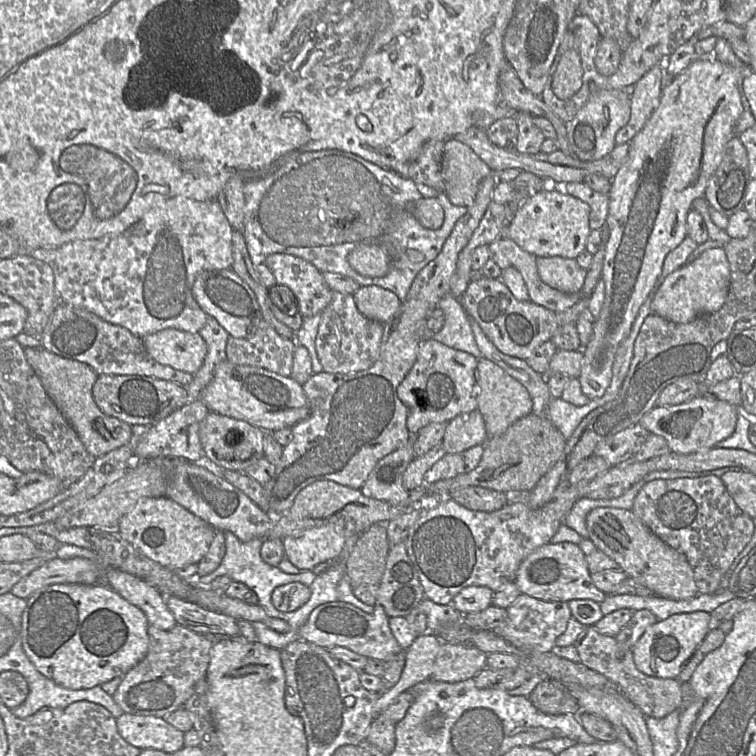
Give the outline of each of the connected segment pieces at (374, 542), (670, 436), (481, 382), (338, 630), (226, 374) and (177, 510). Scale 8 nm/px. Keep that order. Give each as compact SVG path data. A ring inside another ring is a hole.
M377 523L358 536L345 561L352 591L365 604L377 604L377 591L389 551L387 523Z
M702 395L671 406L655 406L639 421L650 433L663 437L670 450L679 454L692 454L709 450L735 431L739 407L722 400L708 399Z
M483 357L478 359L476 369L476 397L489 439L500 436L515 421L532 413L533 402L527 389L496 363Z
M337 600L316 607L300 627L298 635L299 639L324 648L345 647L367 658L388 661L403 650L391 632L389 618L382 606L368 614Z
M227 360L217 366L211 382L202 390L200 399L210 411L248 422L262 430L293 427L309 415L303 385L292 377L263 368L235 365Z
M166 496L140 499L121 518L116 530L148 558L172 570L187 564L198 564L208 552L216 533L204 520Z

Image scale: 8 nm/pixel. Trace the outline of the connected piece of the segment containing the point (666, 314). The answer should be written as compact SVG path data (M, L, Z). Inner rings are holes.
M723 247L704 251L697 259L670 273L651 304L652 313L676 323L718 311L724 305L730 285L730 267Z

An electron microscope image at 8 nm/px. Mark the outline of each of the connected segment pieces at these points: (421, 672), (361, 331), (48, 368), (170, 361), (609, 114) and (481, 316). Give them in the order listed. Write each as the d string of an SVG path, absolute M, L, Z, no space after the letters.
M430 632L417 636L412 645L405 649L405 666L399 681L388 691L380 693L374 705L374 714L381 714L402 692L415 684L429 679L436 656L443 642Z
M333 291L330 304L322 312L315 343L324 372L356 373L372 367L379 358L383 332L383 323L367 318L358 310L353 294Z
M43 347L24 348L27 362L33 368L47 394L75 429L85 449L95 458L128 444L133 438L132 426L103 413L92 396L98 374L87 364L65 358Z
M167 328L142 338L148 354L158 363L195 374L207 355L207 344L200 333Z
M598 89L593 92L574 118L565 123L570 155L585 162L605 157L616 146L615 135L627 124L630 113L631 95L628 89Z
M484 276L474 278L469 283L460 301L470 318L479 324L484 334L486 334L500 352L523 360L527 360L540 345L550 340L559 326L576 323L580 314L586 310L588 306L588 297L582 296L579 302L571 308L555 313L530 300L517 300L501 279L487 278Z

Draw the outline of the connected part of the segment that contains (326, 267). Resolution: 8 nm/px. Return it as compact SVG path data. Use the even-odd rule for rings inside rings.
M327 149L321 151L312 151L312 152L300 152L294 154L283 161L278 165L274 170L268 174L254 179L245 181L244 184L244 197L245 197L245 209L244 209L244 229L243 234L245 236L246 245L250 258L255 266L265 263L266 258L273 253L286 253L294 256L298 256L312 263L319 271L323 272L334 272L339 273L345 276L348 276L355 280L357 283L364 286L377 285L382 288L388 289L394 292L399 299L403 302L409 289L421 269L423 269L429 262L434 260L437 255L440 253L443 244L446 239L449 237L452 225L448 223L447 219L444 220L442 226L439 229L431 230L425 228L420 222L413 216L413 214L408 211L407 204L411 201L416 201L421 199L423 196L418 191L416 182L412 179L402 177L393 170L385 169L377 164L374 164L370 161L363 159L362 157L353 154L351 152L345 152L336 149ZM365 242L379 242L382 245L385 245L388 251L388 254L391 259L390 269L385 276L382 277L368 277L361 275L356 270L354 270L348 261L349 253L359 244Z

